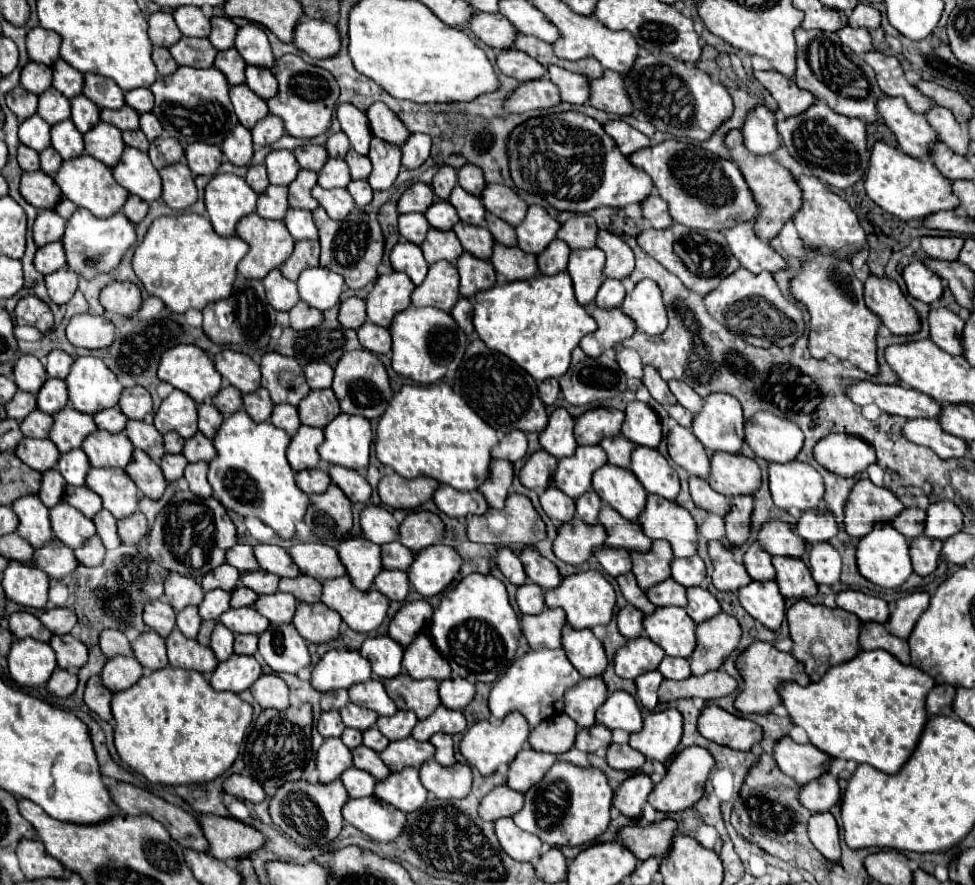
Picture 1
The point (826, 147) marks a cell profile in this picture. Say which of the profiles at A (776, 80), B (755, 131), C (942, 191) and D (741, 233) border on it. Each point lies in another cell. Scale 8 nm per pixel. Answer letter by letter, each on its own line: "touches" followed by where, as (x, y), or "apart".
A: touches (803, 111)
B: touches (779, 133)
C: touches (868, 164)
D: apart

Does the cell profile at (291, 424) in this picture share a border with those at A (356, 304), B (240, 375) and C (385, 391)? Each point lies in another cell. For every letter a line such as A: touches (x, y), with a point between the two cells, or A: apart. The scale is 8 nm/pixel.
A: apart
B: apart
C: apart

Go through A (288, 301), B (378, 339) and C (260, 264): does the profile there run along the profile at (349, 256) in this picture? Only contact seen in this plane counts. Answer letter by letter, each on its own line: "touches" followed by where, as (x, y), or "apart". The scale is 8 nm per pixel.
A: apart
B: apart
C: apart

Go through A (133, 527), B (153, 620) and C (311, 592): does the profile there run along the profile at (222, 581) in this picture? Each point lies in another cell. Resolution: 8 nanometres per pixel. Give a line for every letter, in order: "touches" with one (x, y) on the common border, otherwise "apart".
A: apart
B: apart
C: apart

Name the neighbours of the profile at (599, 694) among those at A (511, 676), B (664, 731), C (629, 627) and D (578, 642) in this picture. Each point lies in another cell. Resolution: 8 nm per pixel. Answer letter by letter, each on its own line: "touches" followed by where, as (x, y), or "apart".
A: touches (564, 693)
B: apart
C: apart
D: touches (592, 676)

